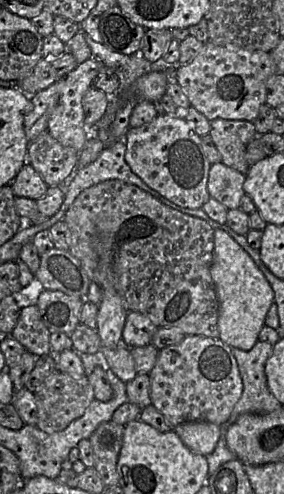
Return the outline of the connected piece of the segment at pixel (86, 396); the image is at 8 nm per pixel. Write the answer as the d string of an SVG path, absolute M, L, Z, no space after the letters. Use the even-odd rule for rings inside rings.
M60 371L51 374L33 394L38 411L36 425L46 433L64 430L71 422L81 417L95 399L94 389L87 376L73 378Z

